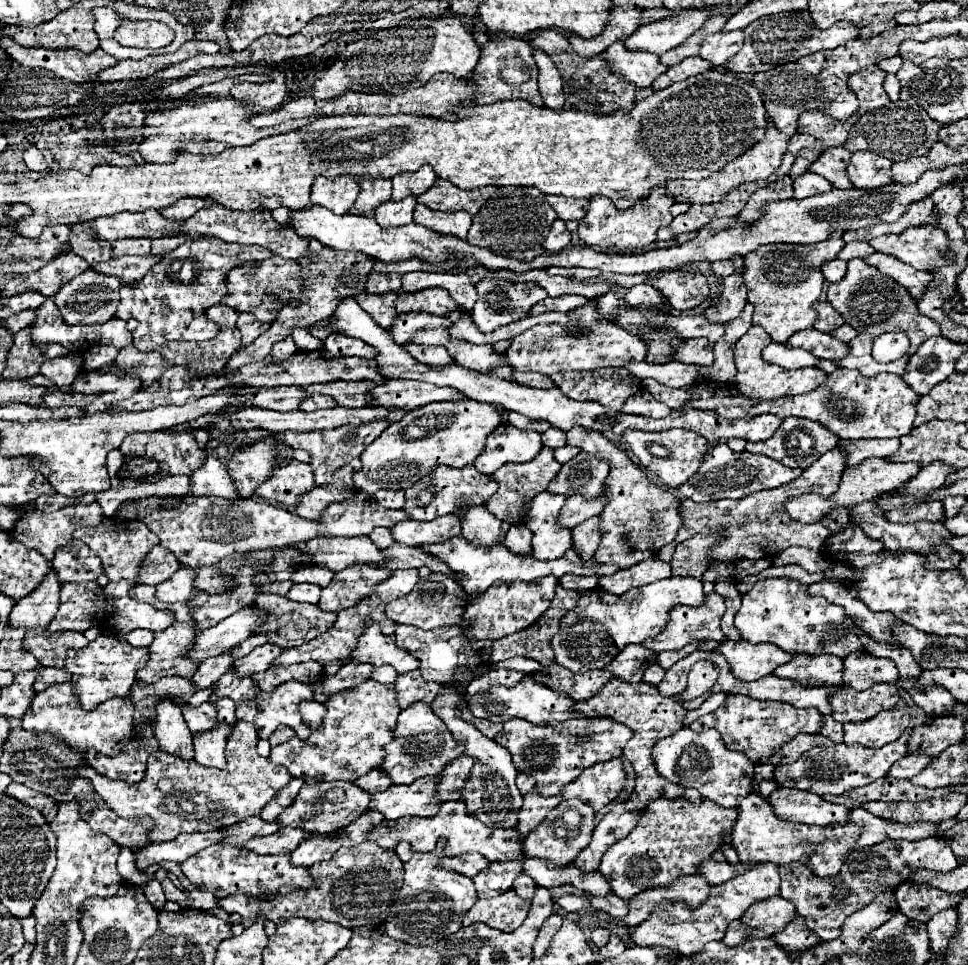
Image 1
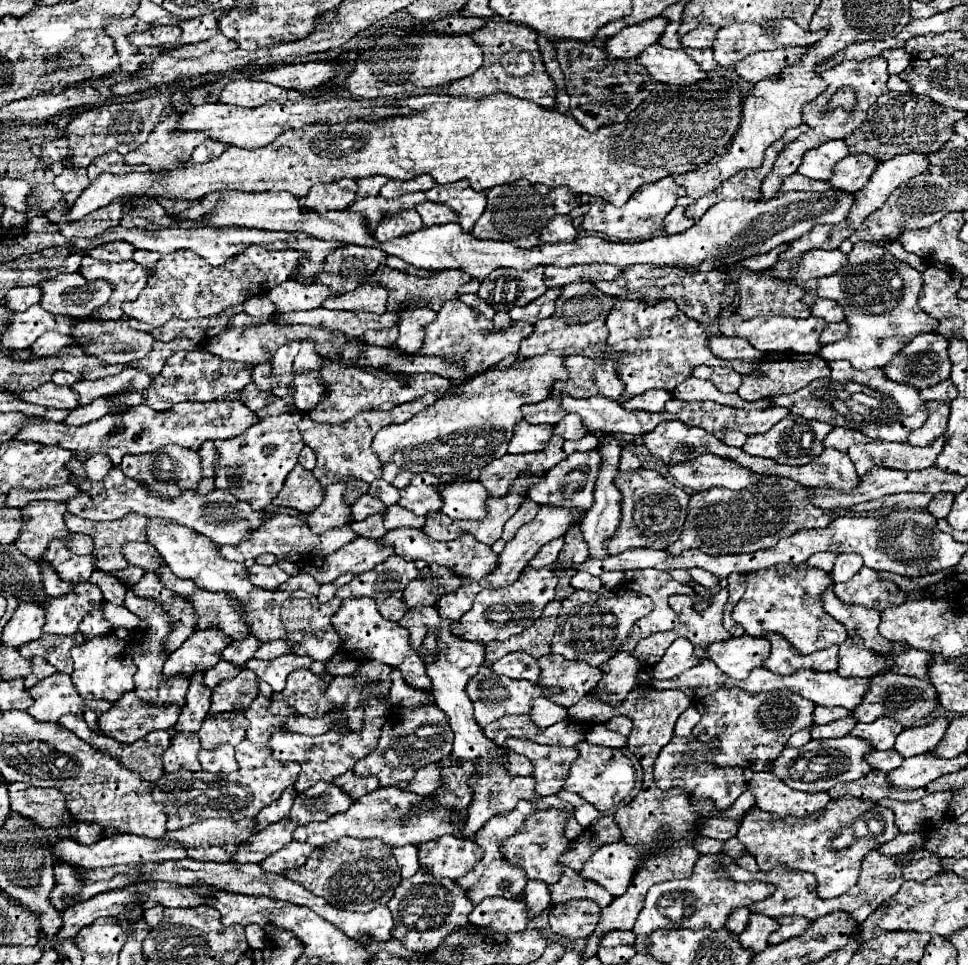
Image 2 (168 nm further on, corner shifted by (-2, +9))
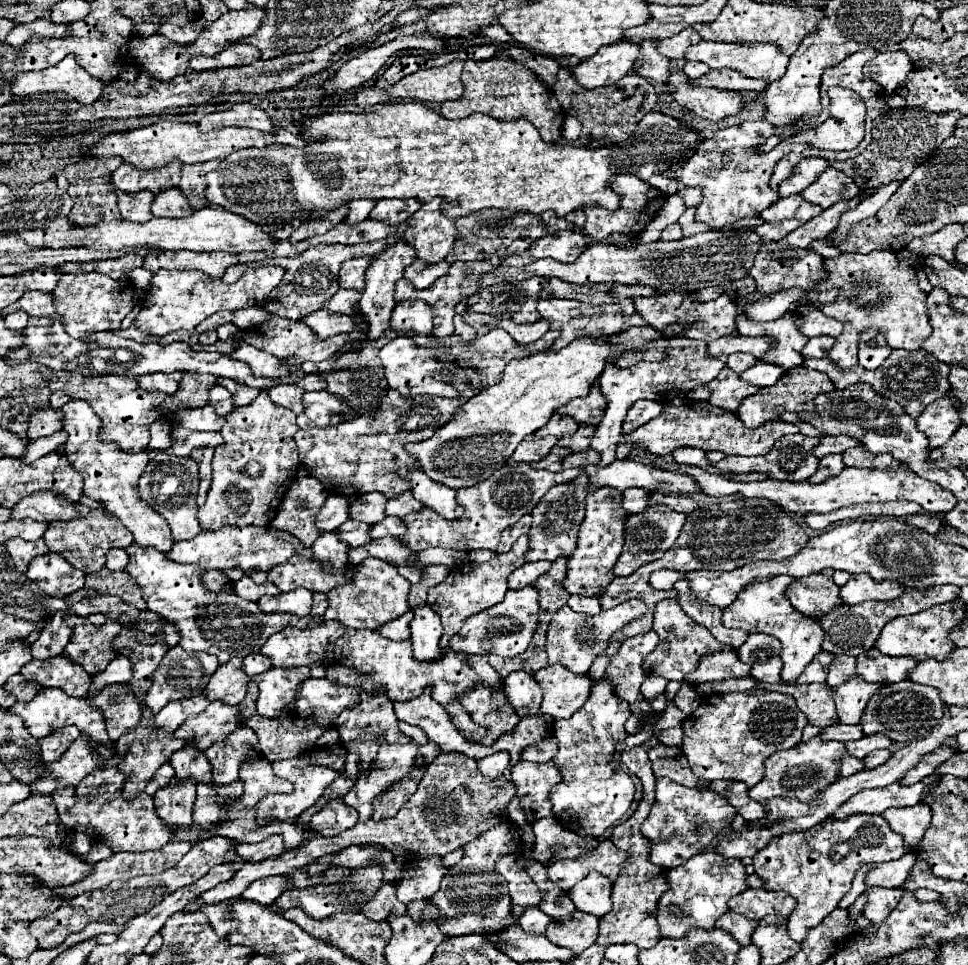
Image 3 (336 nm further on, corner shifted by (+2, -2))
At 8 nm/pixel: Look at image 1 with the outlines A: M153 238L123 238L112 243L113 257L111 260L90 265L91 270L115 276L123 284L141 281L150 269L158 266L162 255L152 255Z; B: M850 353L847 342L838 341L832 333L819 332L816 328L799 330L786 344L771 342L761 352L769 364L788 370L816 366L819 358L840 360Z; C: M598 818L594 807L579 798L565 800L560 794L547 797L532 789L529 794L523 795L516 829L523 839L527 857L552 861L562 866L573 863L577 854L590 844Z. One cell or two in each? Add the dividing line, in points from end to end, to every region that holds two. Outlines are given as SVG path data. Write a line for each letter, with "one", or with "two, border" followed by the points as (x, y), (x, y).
A: two, border (151, 253), (145, 255), (124, 254), (113, 257)
B: two, border (785, 344), (801, 347), (818, 358)
C: two, border (563, 799), (542, 819), (523, 839)

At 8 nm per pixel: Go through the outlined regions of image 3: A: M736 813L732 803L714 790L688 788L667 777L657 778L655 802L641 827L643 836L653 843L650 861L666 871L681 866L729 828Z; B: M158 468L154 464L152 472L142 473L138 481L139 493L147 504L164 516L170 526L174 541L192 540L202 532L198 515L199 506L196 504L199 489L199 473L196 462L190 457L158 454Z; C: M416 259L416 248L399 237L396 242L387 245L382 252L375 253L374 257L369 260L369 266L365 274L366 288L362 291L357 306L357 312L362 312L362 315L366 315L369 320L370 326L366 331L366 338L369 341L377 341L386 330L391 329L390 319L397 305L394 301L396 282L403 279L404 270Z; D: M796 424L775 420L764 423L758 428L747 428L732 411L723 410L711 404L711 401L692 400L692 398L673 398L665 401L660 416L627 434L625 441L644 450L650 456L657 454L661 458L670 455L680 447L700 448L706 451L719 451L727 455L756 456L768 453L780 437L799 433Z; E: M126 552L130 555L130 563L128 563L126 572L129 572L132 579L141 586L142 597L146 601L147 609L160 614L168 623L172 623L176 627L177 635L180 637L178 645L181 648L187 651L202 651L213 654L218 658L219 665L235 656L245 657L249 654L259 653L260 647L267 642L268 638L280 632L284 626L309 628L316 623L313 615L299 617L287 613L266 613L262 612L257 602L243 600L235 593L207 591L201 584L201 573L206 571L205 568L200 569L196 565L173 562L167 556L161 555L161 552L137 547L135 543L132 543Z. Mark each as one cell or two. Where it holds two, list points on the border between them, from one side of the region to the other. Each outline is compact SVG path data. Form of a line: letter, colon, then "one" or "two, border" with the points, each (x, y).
A: one
B: one
C: one
D: one
E: one

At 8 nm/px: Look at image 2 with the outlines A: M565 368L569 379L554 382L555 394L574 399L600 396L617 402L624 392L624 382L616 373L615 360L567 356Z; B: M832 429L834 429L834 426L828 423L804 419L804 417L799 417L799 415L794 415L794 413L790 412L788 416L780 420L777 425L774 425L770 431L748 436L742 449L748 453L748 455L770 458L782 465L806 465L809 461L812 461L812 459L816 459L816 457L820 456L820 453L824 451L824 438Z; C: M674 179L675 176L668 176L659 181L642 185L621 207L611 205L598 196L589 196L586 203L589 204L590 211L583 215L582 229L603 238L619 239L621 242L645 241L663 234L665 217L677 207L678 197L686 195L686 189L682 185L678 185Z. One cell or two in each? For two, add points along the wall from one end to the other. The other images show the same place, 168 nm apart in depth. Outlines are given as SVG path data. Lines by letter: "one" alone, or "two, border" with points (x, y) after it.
A: one
B: one
C: one

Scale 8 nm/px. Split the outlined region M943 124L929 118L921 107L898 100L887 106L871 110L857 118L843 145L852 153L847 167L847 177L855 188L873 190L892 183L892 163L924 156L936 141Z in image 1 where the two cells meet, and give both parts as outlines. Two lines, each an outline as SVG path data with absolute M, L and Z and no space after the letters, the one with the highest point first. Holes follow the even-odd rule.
M902 100L891 101L887 106L866 112L857 118L843 147L850 153L863 150L874 152L893 163L904 161L927 154L931 146L939 141L938 131L942 126L942 123L929 118L928 113L919 106Z
M867 150L852 153L847 177L855 188L873 190L892 183L892 161Z

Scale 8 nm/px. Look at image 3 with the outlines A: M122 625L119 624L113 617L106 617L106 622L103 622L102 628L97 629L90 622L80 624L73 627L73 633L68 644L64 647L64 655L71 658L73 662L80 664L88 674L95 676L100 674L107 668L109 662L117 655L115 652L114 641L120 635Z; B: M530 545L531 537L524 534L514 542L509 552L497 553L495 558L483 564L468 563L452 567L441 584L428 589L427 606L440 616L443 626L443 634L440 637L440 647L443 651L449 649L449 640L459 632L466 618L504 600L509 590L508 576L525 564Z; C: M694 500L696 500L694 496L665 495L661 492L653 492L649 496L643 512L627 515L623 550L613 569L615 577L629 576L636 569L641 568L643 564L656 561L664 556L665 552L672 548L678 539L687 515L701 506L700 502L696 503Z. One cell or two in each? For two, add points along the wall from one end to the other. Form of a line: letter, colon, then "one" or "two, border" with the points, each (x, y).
A: one
B: one
C: two, border (647, 505), (651, 502), (664, 503), (686, 515)

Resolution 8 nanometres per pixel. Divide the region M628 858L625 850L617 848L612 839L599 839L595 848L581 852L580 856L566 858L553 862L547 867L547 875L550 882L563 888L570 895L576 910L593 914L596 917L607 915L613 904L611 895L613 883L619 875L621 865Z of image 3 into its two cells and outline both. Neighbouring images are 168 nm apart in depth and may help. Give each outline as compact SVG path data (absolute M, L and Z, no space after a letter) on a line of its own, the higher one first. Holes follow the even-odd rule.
M600 838L595 848L581 852L580 856L550 864L547 867L547 875L550 882L568 893L577 882L582 881L592 871L600 872L614 883L626 858L628 853L617 848L612 839Z
M592 871L582 881L577 882L568 894L576 910L601 917L612 909L612 888L613 882L610 878Z

